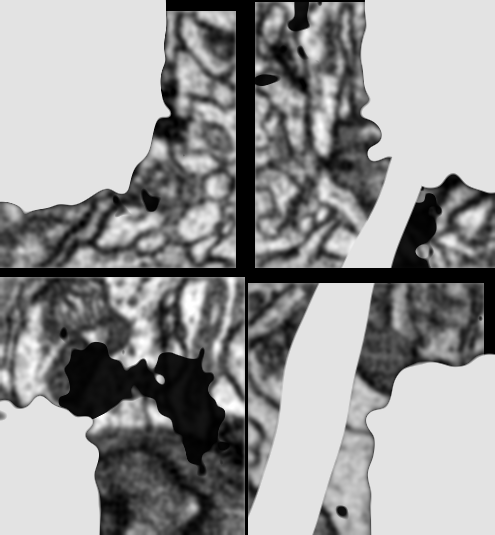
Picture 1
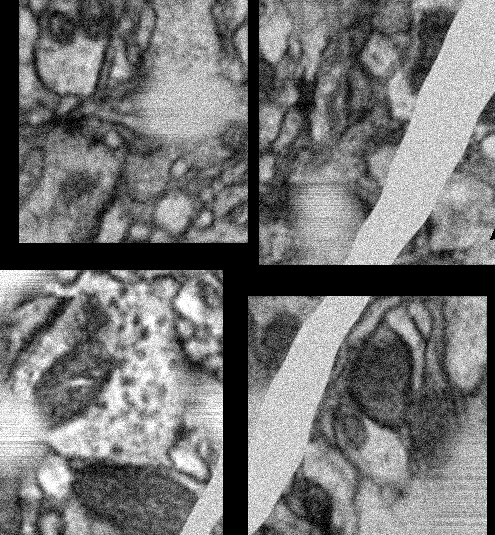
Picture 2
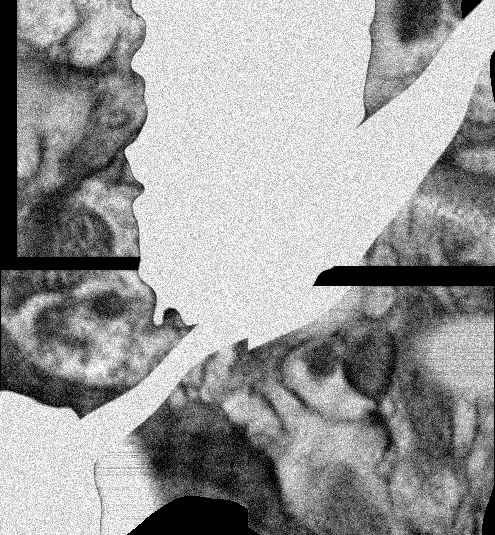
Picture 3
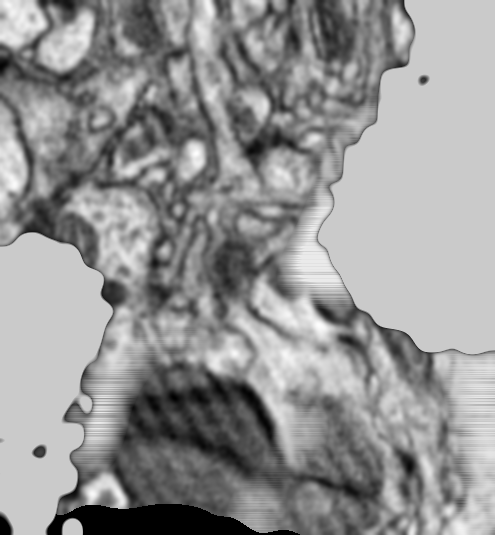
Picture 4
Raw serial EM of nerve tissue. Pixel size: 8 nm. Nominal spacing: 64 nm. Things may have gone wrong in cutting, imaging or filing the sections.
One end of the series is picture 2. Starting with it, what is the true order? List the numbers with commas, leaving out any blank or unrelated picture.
2, 1, 3, 4

